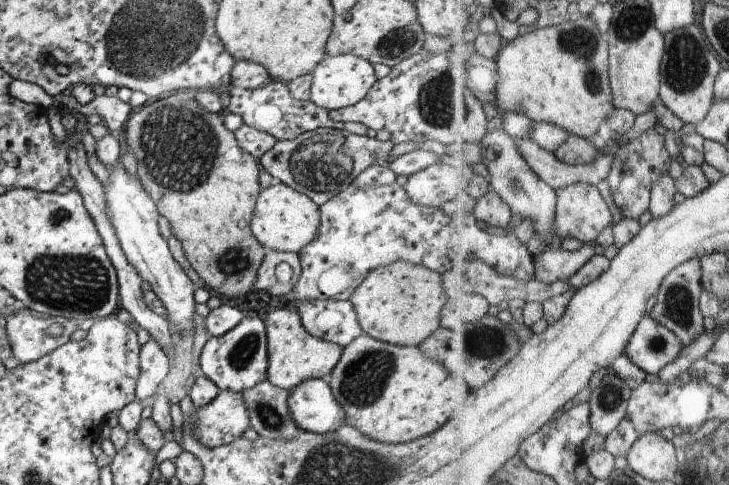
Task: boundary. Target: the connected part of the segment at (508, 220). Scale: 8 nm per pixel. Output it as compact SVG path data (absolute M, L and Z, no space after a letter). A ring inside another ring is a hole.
M492 190L484 198L471 203L470 207L484 225L501 226L511 230L514 211L499 192Z

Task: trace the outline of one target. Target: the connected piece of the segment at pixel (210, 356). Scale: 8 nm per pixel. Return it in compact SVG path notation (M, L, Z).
M259 316L242 319L232 330L218 337L211 337L203 346L199 366L221 391L251 389L258 382L264 382L268 368L266 324Z

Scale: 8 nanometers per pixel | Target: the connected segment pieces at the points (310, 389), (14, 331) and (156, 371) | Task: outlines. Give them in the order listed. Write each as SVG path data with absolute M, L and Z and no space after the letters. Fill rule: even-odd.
M308 378L295 386L288 396L288 410L303 431L326 434L344 425L344 409L334 398L327 378Z
M24 306L15 307L12 316L6 319L6 336L12 348L12 354L16 360L22 364L36 361L52 350L64 346L70 341L70 335L74 332L79 323L77 320L67 318L40 318L34 316L30 310ZM58 320L64 328L60 336L47 334L45 330Z
M151 338L141 346L139 368L136 398L153 399L158 384L164 380L169 371L168 358L156 340Z

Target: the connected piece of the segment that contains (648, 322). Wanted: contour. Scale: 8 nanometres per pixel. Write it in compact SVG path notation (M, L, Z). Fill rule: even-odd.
M649 314L640 323L624 356L630 356L640 368L658 375L683 353L684 347L679 334Z

